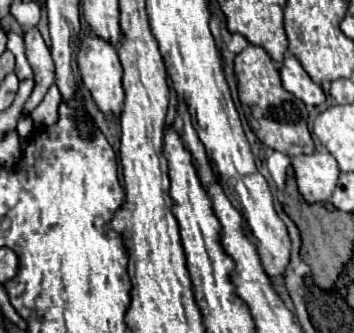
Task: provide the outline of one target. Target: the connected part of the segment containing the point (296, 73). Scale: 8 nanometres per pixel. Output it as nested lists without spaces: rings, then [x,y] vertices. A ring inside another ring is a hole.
[[[286,53],[284,61],[282,61],[282,69],[280,69],[280,79],[286,91],[290,91],[292,95],[296,95],[298,99],[302,99],[306,105],[320,105],[326,101],[324,91],[320,85],[316,85],[308,73],[302,69],[300,61],[292,55]]]

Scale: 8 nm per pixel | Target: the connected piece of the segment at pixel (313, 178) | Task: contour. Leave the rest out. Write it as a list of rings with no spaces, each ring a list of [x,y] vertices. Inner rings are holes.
[[[328,151],[292,159],[298,191],[308,203],[326,203],[338,183],[338,163]]]

